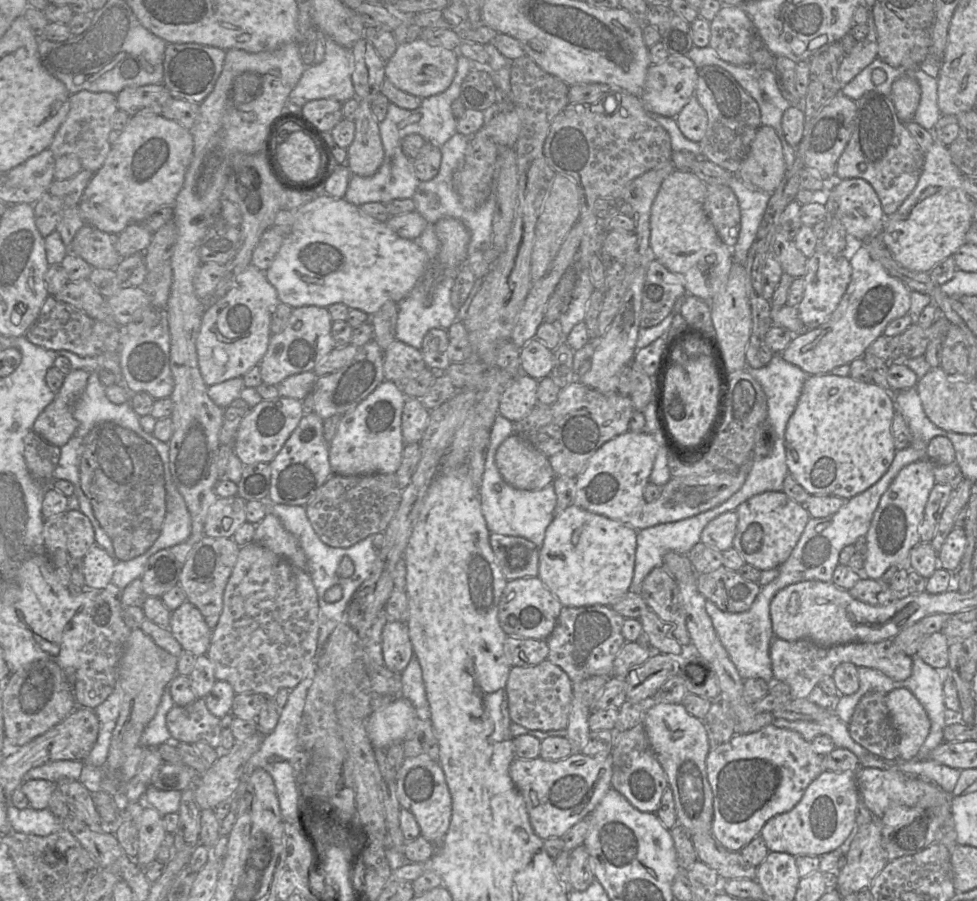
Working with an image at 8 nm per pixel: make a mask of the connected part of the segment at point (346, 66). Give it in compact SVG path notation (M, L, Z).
M324 36L324 44L325 55L323 61L320 64L306 67L297 85L289 94L289 101L299 107L315 99L333 98L343 103L356 97L352 83L352 73L354 71L352 49L341 46L326 36Z

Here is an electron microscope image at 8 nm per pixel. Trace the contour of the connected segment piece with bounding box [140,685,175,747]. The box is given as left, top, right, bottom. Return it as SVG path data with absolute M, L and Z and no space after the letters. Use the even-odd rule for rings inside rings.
M170 685L165 687L160 704L153 719L145 727L140 738L140 746L156 746L173 742L171 734L166 726L166 715L174 706L174 701L170 694Z

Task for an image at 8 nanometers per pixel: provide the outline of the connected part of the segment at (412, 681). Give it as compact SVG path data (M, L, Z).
M415 655L411 658L407 667L401 672L401 681L402 696L412 703L417 717L430 721L430 706L422 678L422 668Z

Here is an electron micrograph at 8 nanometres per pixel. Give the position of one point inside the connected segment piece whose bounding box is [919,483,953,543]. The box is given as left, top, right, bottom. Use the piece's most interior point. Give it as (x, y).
(939, 496)

